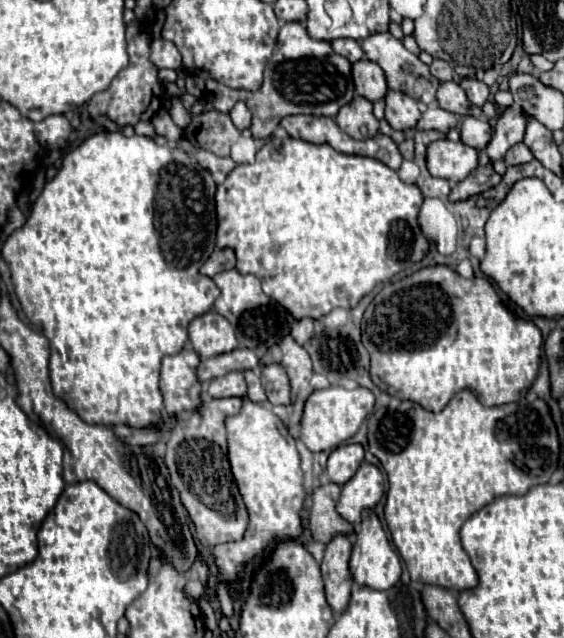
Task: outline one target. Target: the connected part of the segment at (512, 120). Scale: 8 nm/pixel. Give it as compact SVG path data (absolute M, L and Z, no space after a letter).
M508 108L500 120L496 122L492 140L488 142L488 146L484 148L484 154L488 156L490 162L496 160L504 160L506 152L510 146L522 142L524 138L524 128L526 128L526 120L524 120L524 112L516 110L516 108Z

